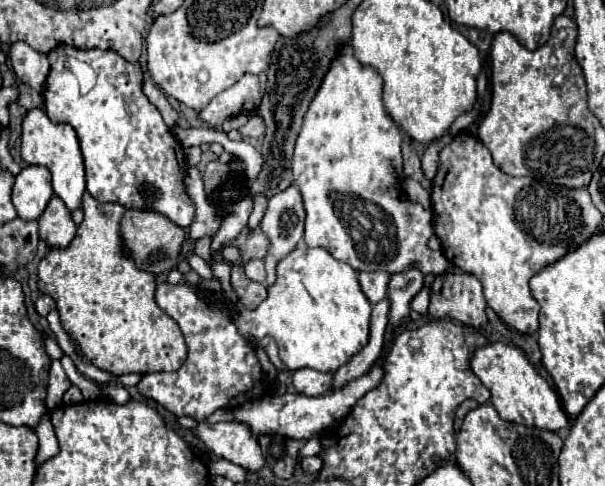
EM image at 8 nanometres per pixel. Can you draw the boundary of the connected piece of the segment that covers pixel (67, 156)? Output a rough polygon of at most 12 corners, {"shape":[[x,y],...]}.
{"shape":[[42,109],[22,123],[22,159],[52,173],[54,195],[82,207],[76,131]]}

